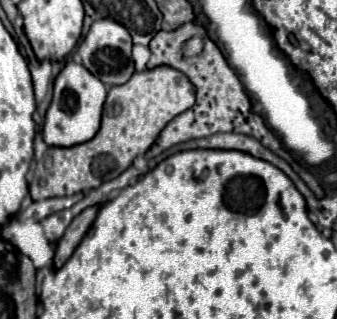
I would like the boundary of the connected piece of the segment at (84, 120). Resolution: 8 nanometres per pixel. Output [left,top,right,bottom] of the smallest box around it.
[44,60,106,146]

